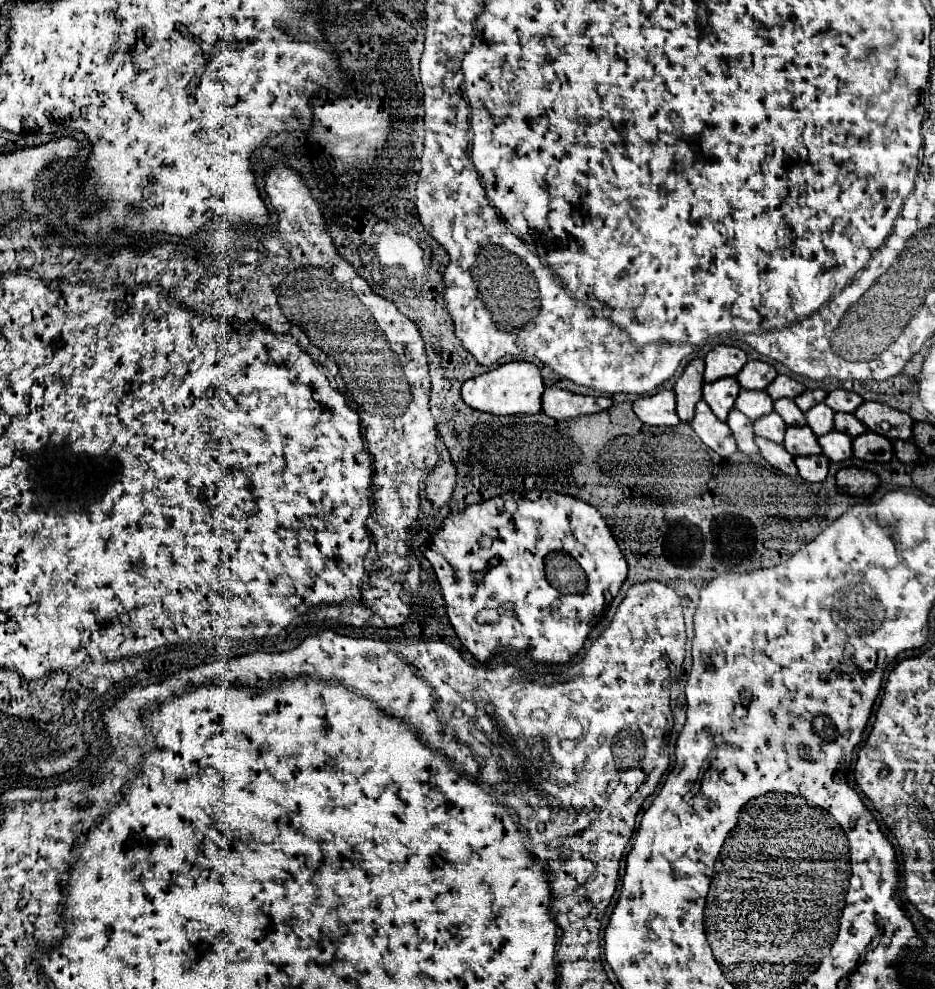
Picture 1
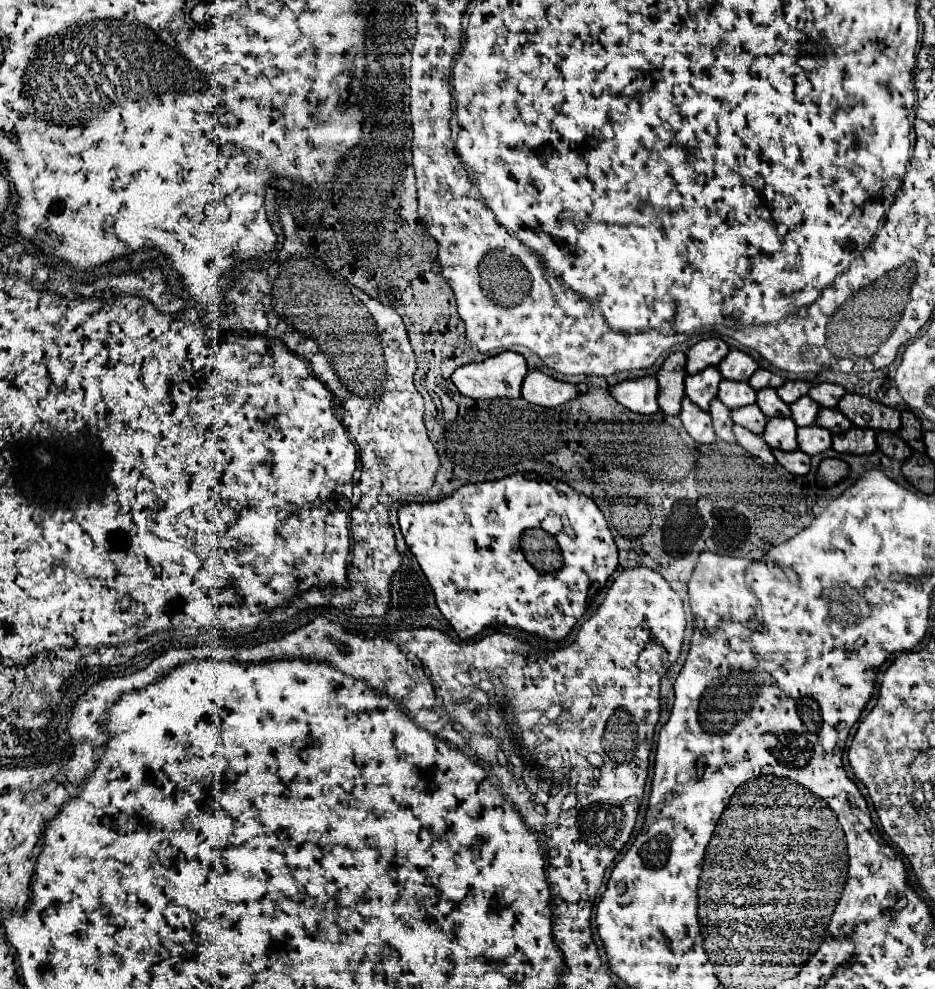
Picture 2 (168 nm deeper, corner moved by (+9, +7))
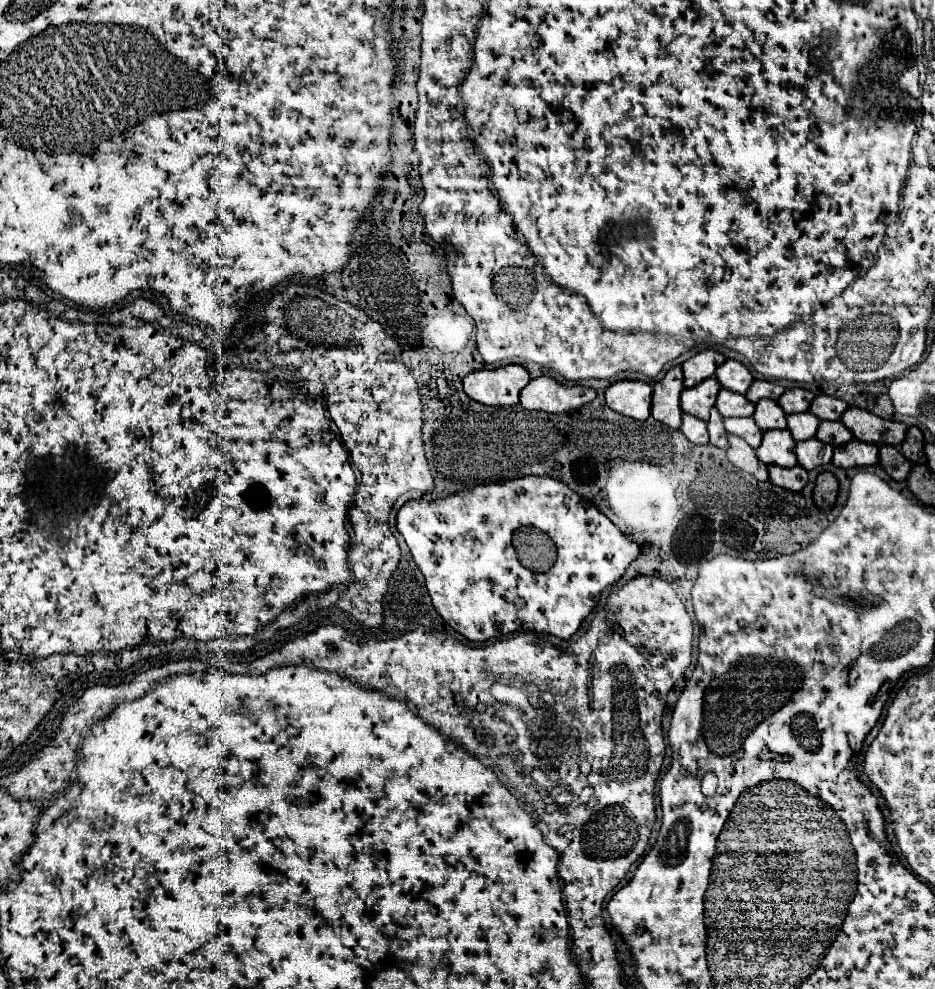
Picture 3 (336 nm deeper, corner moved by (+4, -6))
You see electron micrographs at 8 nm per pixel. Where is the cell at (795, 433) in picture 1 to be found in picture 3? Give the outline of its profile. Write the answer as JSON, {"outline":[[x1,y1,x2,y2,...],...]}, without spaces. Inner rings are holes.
{"outline":[[788,429,780,431,768,431,764,433,762,445,756,449,756,455,766,465,780,465,780,467,794,467,796,455,794,455,796,441,792,439,792,433]]}

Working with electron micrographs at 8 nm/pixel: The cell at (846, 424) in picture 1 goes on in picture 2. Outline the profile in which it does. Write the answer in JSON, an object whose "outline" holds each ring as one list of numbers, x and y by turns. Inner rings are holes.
{"outline":[[819,408,815,424,821,428,827,428,833,434,841,434,843,430,851,428,851,422,837,408]]}

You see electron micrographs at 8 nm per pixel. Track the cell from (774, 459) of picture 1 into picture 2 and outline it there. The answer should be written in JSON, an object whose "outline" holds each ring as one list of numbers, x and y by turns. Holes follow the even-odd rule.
{"outline":[[733,426,733,434,735,434,735,438,737,438,737,444,739,444,741,448,745,448,749,454,761,458,761,460,767,462,767,464,775,464,775,456,773,456,773,452,771,452,771,448,763,442,761,436,751,434,751,432,749,432,747,428,743,428,743,426]]}

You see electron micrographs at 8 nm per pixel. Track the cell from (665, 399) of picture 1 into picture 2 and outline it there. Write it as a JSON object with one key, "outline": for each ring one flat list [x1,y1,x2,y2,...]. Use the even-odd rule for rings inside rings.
{"outline":[[641,376,633,380,623,380,609,388,611,396,631,412,655,414,657,406,657,380,655,376]]}

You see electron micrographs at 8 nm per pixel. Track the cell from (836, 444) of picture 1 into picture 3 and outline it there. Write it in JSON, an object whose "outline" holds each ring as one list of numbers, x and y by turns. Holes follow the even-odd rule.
{"outline":[[818,439,798,441,796,443,796,457,798,457,798,465,802,465,808,471,812,471,818,465,830,463,832,447,826,445,826,443,820,443]]}

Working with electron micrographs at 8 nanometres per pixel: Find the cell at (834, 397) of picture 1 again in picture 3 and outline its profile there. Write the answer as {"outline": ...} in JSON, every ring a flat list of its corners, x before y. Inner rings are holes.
{"outline":[[828,395,816,397,810,405,810,413,814,413,818,419,828,419,828,421,838,421,846,409,848,409,846,401]]}

